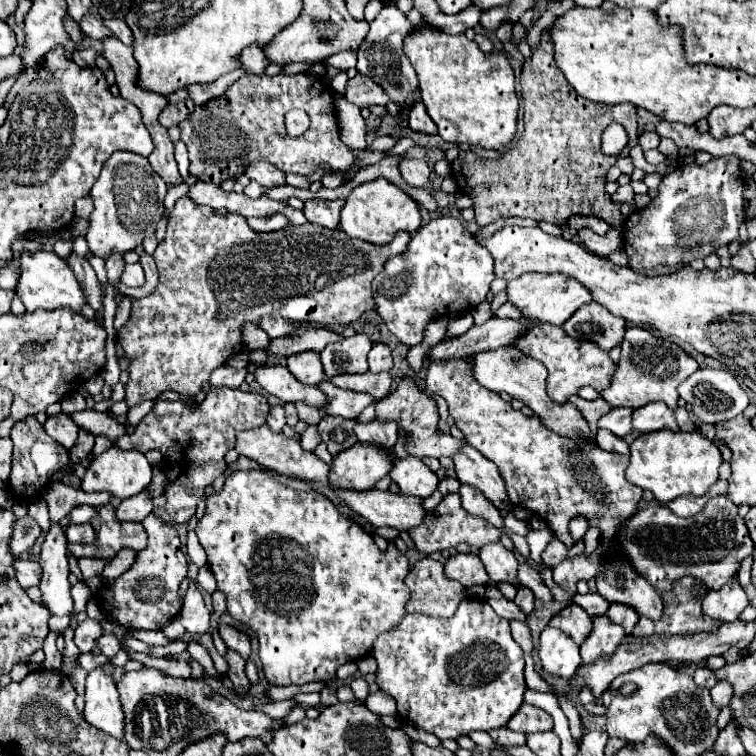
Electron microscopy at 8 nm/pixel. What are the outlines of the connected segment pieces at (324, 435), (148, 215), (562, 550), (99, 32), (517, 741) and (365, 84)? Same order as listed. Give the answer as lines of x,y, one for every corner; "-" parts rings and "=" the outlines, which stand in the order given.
325,416
317,428
319,428
321,440
327,444
329,452
335,456
351,448
353,444
357,444
353,426
355,426
355,420
345,420
339,416
=
115,152
103,166
101,176
91,190
95,210
85,236
89,252
99,258
109,258
115,252
135,250
135,246
141,244
147,234
155,234
155,226
163,216
165,192
167,184
163,178
159,178
159,174
155,174
155,170
151,170
145,156
133,152
=
553,538
553,540
547,544
547,548
543,550
541,560
543,560
547,566
553,568
553,566
557,566
559,562
563,562
567,556
569,556
569,550
565,548
565,544
559,542
557,538
=
87,14
83,20
81,20
81,30
87,34
87,36
91,36
91,38
95,38
95,40
103,40
103,38
109,38
113,32
99,20
99,18
95,18
93,14
=
495,728
489,732
489,736
493,738
493,742
497,746
503,746
503,748
513,748
513,746
523,746
525,744
525,736
521,732
513,732
509,728
=
357,74
347,82
347,94
345,98
357,106
369,106
369,104
381,104
385,106
389,102
387,92
377,86
371,78

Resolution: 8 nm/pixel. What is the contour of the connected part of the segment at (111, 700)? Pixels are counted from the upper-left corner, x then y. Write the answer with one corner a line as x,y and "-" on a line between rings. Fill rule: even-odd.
97,666
87,674
87,680
85,680
85,712
83,714
91,726
107,732
109,736
113,736
117,740
123,740
123,710
121,710
121,702
119,702
119,692
115,688
113,678
103,672
103,666

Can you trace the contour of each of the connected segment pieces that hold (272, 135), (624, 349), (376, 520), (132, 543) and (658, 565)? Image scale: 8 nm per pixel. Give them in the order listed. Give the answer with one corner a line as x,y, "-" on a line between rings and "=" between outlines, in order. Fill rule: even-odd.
283,72
277,76
243,76
231,88
227,88
225,94
203,104
199,114
195,114
193,118
185,118
179,124
179,128
181,128
181,142
189,150
189,162
191,162
189,174
201,182
209,182
217,186
221,186
227,178
237,180
241,174
245,174
245,168
255,160
267,160
283,172
295,172
303,176
323,170
323,166
327,166
327,172
347,172
355,160
351,150
339,138
333,88
325,76
321,78
313,74
287,76
-
293,108
305,110
311,118
311,126
307,128
307,132
303,132
297,138
291,138
285,132
285,122
283,122
285,114
=
627,328
623,344
621,344
621,358
617,362
617,372
611,380
611,386
601,392
601,396
609,402
609,406
627,406
639,408
649,402
665,402
671,410
677,408
677,386
691,376
699,364
683,352
681,346
667,342
663,338
653,336
645,328
=
337,490
337,494
361,514
373,526
391,526
399,532
409,532
411,528
419,526
425,518
423,500
405,494
391,494
391,492
351,492
351,490
=
101,506
91,518
97,540
93,544
69,544
69,554
79,558
101,558
113,560
123,548
141,552
147,546
147,534
141,522
119,522
113,506
=
727,496
711,498
707,506
691,518
679,518
673,516
667,506
649,504
623,522
613,540
619,544
619,552
625,560
635,566
635,572
647,578
659,594
673,590
677,578
685,576
697,580
699,586
693,590
695,596
705,596
711,590
719,590
739,572
741,562
755,550
737,506

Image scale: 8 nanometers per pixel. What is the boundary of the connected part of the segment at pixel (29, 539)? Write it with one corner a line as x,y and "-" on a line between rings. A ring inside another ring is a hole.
31,516
19,518
17,524
15,524
13,538
11,538
11,542
9,542
11,552
13,552
15,556
19,556
21,552
31,550
31,546
33,546
35,540
39,538
39,534
41,534
41,528
39,528
39,524
37,524

